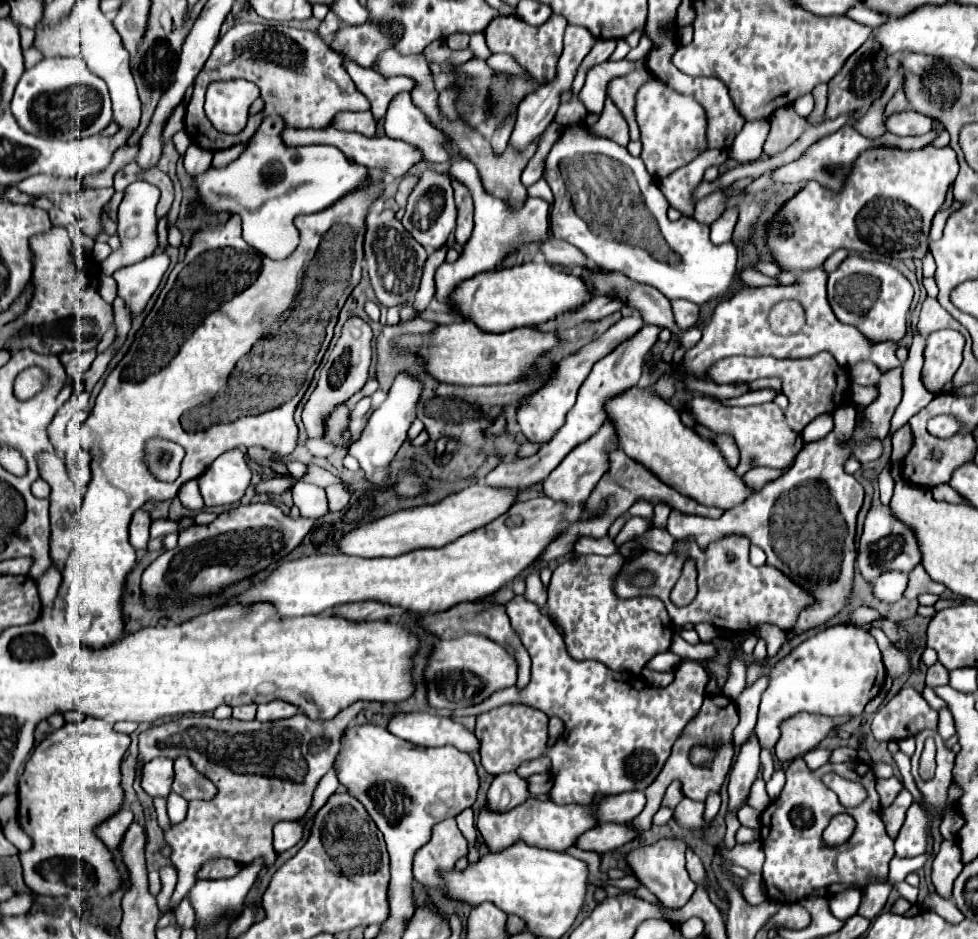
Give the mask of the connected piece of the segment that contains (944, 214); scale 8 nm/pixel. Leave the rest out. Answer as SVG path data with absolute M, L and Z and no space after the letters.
M954 200L952 206L948 210L939 210L939 212L935 214L933 224L931 224L931 234L929 234L929 240L931 240L931 242L937 242L937 240L941 238L941 234L943 234L943 228L945 228L945 222L947 222L949 214L960 206L960 203Z

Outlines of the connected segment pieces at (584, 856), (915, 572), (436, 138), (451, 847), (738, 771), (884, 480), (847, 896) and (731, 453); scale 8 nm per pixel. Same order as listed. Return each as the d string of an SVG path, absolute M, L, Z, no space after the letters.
M576 846L570 847L565 852L587 863L590 878L608 880L608 876L599 871L600 855L596 852L584 851Z
M917 564L917 566L909 572L909 582L907 582L907 588L905 588L903 596L909 598L909 600L913 600L913 598L917 598L917 596L923 594L923 592L941 594L943 590L945 590L945 586L939 584L939 582L933 582L933 580L927 576L927 572L923 572L923 566Z
M399 92L391 98L389 110L383 120L383 128L389 138L399 138L403 142L419 146L425 154L425 160L431 162L459 160L457 152L447 154L443 150L441 146L441 142L445 142L443 134L437 128L431 128L427 120L423 120L423 112L419 112L419 108L411 104L409 92Z
M447 818L447 820L439 822L439 824L435 824L431 840L423 848L419 848L415 852L415 858L413 858L413 876L415 876L415 880L419 880L427 888L439 888L443 884L443 880L439 878L439 872L451 870L461 856L467 856L467 840L461 834L461 830L457 828L455 818Z
M755 732L741 744L741 750L737 752L731 772L729 772L729 810L741 808L747 800L751 784L759 776L759 742Z
M887 462L887 466L879 474L879 500L884 505L889 505L889 502L891 502L891 492L893 492L893 478L889 474L889 466L891 466L891 462Z
M847 890L843 894L833 896L829 906L831 906L833 916L837 916L841 920L847 920L857 912L859 902L861 902L861 890Z
M701 424L695 426L695 432L697 432L701 438L711 440L711 442L719 448L719 452L721 452L721 456L725 458L725 462L727 462L729 468L737 468L737 464L739 464L739 448L737 448L733 436L729 436L729 434L715 434L715 432L711 432L709 428L705 428L705 426L701 426Z

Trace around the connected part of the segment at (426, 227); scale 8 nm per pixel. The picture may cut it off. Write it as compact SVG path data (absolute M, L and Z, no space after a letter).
M425 170L419 182L415 184L413 192L409 194L407 210L405 210L401 224L415 236L415 240L419 240L419 244L427 246L427 250L437 250L447 242L449 234L453 232L455 218L457 218L457 206L453 200L451 178L435 170Z

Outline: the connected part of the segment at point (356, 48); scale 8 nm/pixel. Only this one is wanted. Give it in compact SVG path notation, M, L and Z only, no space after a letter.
M373 22L363 26L341 28L339 36L335 36L329 46L341 54L347 54L349 58L353 58L357 64L365 68L371 68L379 52L391 48L385 32Z

